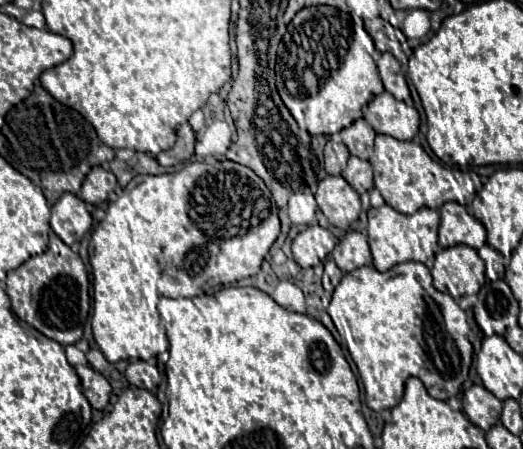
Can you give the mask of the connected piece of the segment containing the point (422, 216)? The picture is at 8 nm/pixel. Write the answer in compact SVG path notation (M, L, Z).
M382 205L378 209L370 209L368 217L368 243L374 257L374 267L378 271L388 271L390 267L404 261L420 261L428 269L434 263L434 257L442 248L438 244L438 223L440 215L436 209L422 207L414 215L402 215L394 211L390 205Z

